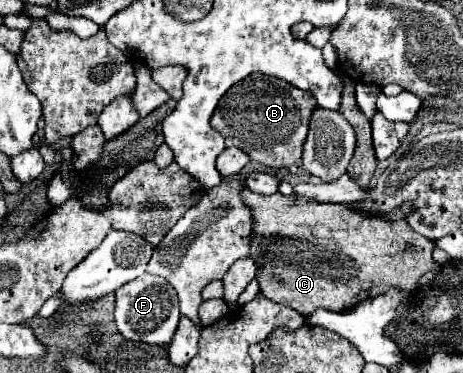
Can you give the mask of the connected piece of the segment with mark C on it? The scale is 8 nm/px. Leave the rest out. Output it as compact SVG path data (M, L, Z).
M250 189L244 199L256 221L252 259L264 265L256 275L260 291L302 315L320 305L326 305L328 311L344 311L394 287L414 293L424 273L440 271L432 259L434 243L420 237L404 219L386 221L350 205L318 203L282 193L258 195Z

